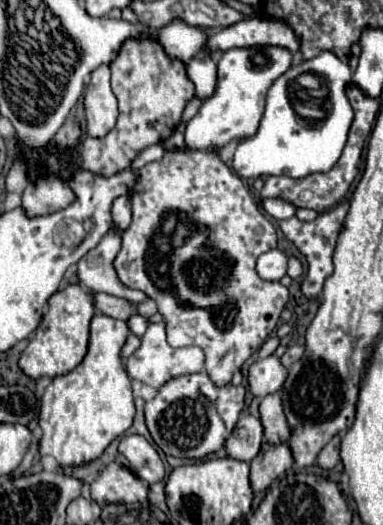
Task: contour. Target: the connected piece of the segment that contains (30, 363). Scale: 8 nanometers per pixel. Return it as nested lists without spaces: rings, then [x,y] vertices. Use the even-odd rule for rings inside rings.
[[[71,283],[67,285],[67,289],[51,295],[49,309],[43,315],[41,325],[33,333],[33,339],[29,339],[29,345],[19,359],[19,367],[25,371],[25,375],[33,379],[43,375],[57,377],[75,369],[87,355],[89,323],[93,315],[95,315],[95,297],[89,289],[81,287],[79,283]]]

